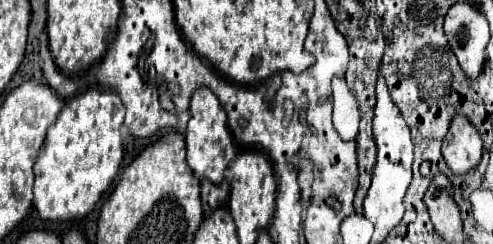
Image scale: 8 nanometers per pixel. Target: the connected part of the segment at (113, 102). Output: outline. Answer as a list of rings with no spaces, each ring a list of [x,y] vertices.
[[[87,89],[65,101],[57,121],[47,131],[35,163],[33,203],[41,219],[69,221],[85,217],[95,207],[113,183],[123,161],[123,141],[119,135],[123,115],[125,107],[113,89]]]

